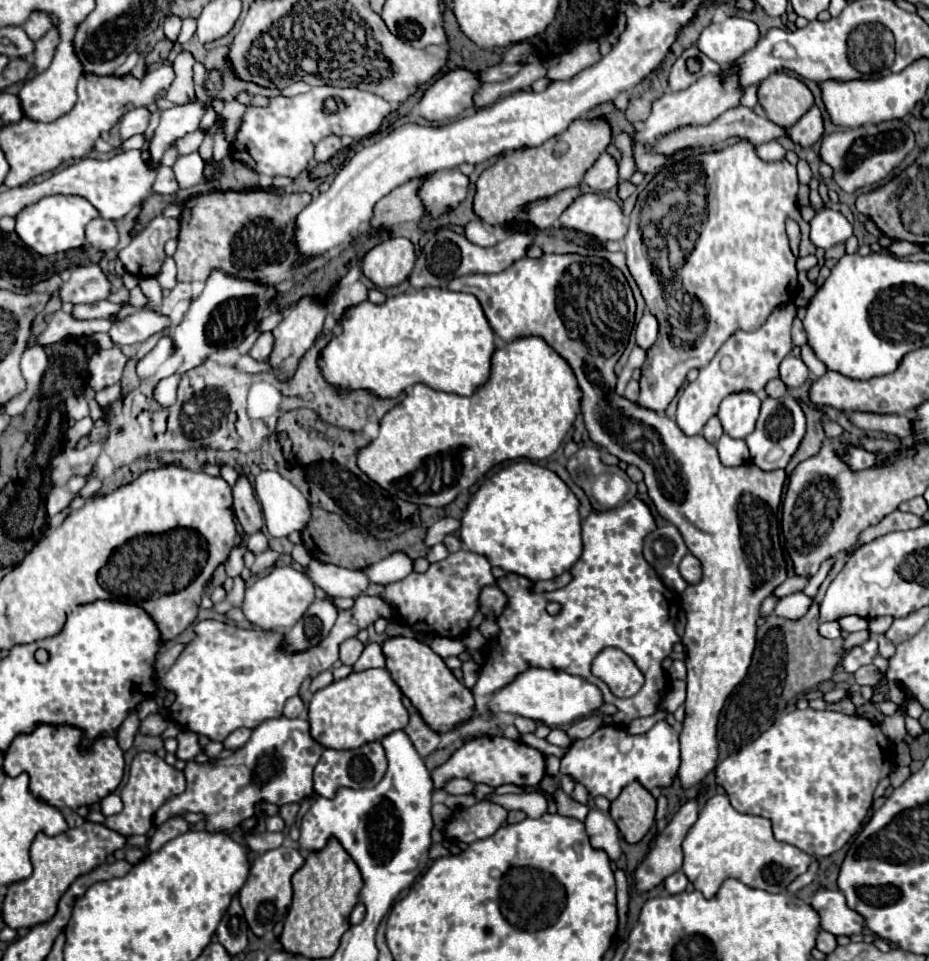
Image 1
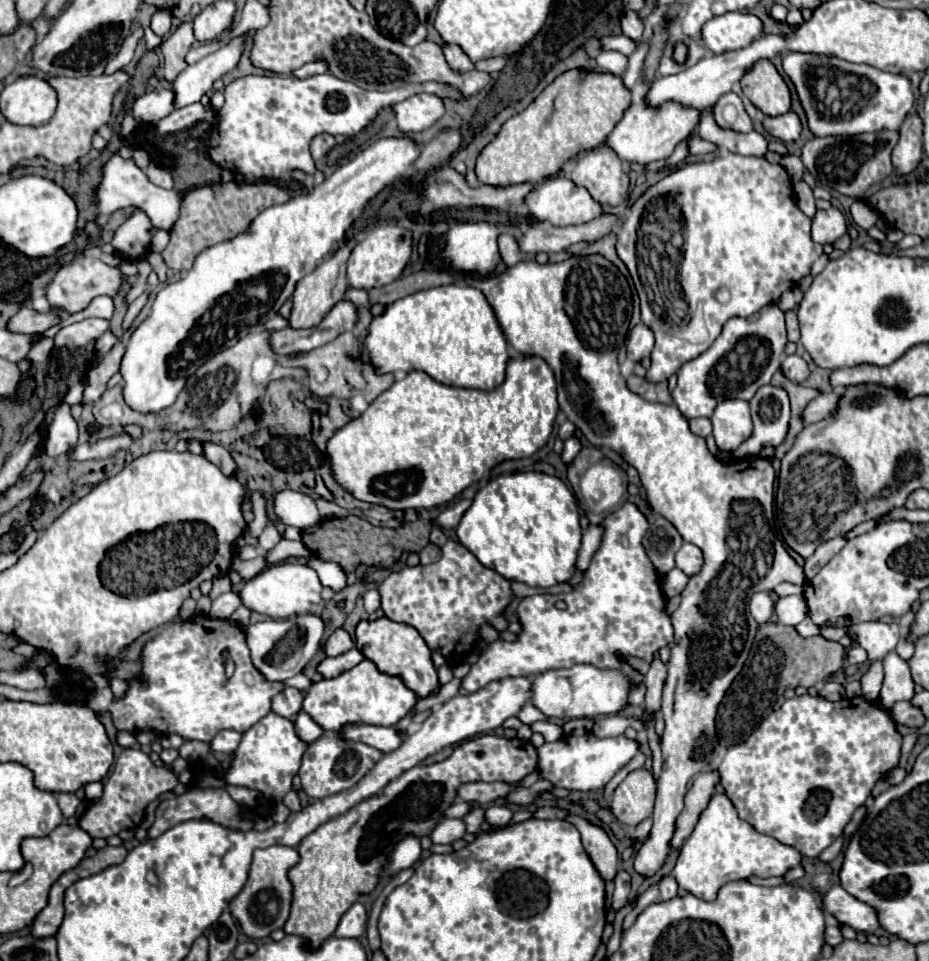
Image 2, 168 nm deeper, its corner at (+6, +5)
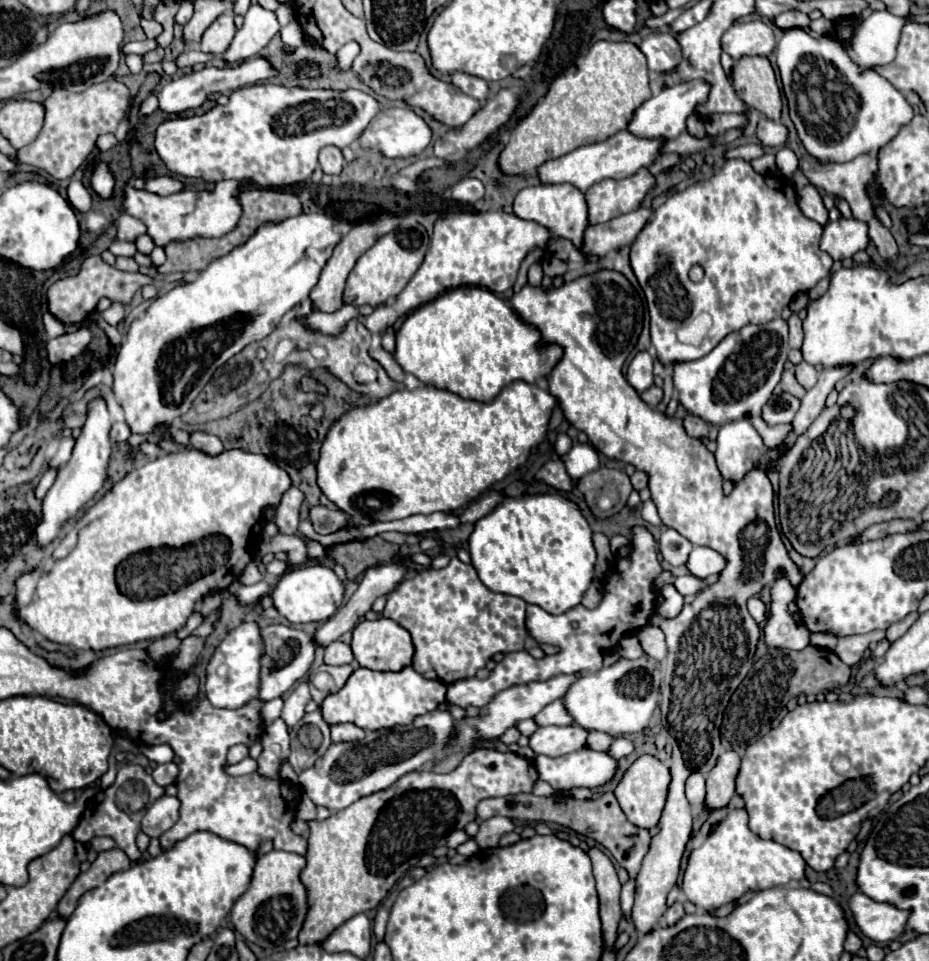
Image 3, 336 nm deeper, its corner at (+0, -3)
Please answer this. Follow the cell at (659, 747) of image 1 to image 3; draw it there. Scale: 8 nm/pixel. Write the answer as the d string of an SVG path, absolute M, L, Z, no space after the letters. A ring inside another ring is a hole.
M580 748L560 758L536 756L534 766L538 778L548 782L554 790L572 790L576 786L598 788L606 784L614 776L618 762L604 752Z

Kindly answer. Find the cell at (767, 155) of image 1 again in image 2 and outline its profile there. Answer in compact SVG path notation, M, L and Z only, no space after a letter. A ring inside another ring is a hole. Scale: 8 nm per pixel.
M706 108L702 112L702 122L700 122L700 136L704 140L714 142L718 148L742 154L742 156L766 156L768 152L768 140L758 134L758 132L748 132L740 134L734 130L724 130L716 126L712 118L712 108Z

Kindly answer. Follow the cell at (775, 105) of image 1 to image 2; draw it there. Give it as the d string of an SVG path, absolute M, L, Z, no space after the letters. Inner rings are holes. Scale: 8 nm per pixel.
M758 60L740 80L742 92L766 116L782 116L790 110L790 90L770 60Z

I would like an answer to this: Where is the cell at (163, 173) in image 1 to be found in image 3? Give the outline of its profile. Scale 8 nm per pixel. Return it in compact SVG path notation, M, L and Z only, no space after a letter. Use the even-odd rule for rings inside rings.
M162 176L162 178L150 178L146 180L144 184L144 190L146 192L154 192L158 196L170 196L170 194L176 194L180 192L184 186L180 180L172 178L172 176Z

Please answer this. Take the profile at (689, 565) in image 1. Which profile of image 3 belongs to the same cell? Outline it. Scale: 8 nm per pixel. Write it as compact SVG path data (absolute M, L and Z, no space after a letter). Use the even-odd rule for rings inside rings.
M694 546L694 550L690 552L690 558L686 562L690 574L694 574L698 578L708 578L710 574L720 574L724 570L724 564L728 564L724 560L724 556L720 556L720 552L706 548L706 546Z

